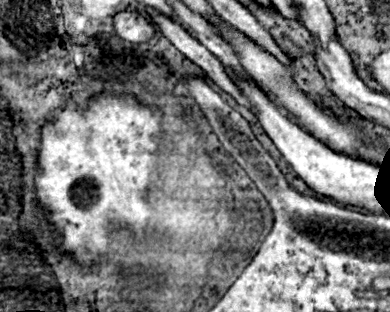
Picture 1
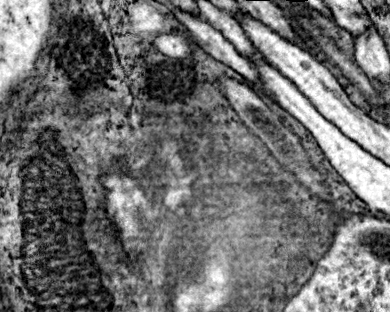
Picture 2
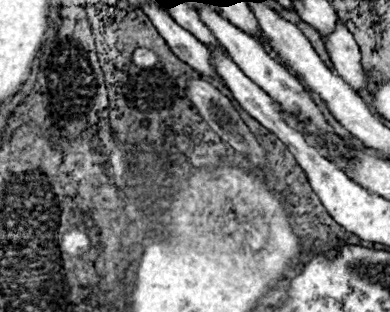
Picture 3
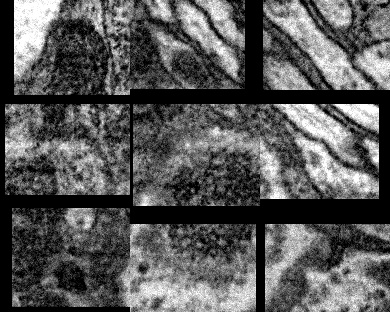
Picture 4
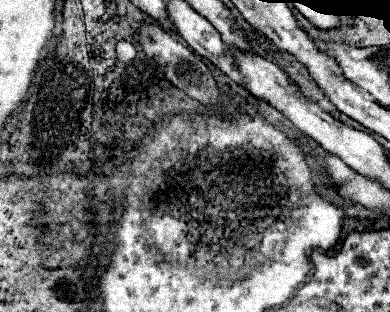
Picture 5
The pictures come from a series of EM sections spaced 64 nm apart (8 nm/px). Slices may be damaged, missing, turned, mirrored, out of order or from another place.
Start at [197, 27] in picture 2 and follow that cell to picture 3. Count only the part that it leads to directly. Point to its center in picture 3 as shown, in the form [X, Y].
[195, 54]

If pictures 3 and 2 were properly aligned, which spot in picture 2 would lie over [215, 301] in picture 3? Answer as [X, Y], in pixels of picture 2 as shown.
[246, 288]

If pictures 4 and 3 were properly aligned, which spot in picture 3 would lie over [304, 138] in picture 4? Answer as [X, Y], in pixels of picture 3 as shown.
[322, 168]

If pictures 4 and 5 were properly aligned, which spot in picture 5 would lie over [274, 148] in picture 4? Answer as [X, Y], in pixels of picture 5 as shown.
[287, 156]

